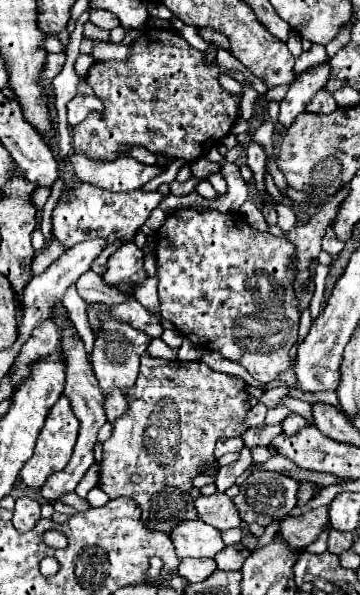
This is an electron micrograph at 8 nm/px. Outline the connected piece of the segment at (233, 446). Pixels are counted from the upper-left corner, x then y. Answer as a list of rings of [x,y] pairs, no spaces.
[[[232,437],[232,439],[220,439],[216,443],[216,449],[214,449],[214,457],[222,457],[224,453],[238,453],[240,449],[244,447],[242,443],[242,437]]]

